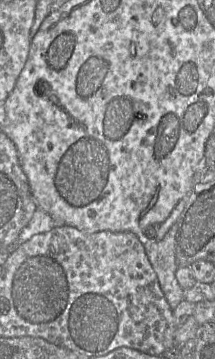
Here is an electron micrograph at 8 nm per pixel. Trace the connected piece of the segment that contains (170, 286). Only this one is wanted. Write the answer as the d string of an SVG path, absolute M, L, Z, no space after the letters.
M181 215L161 240L149 239L146 243L142 243L146 256L157 275L161 290L172 310L184 299L183 289L175 277L176 235L180 217Z

